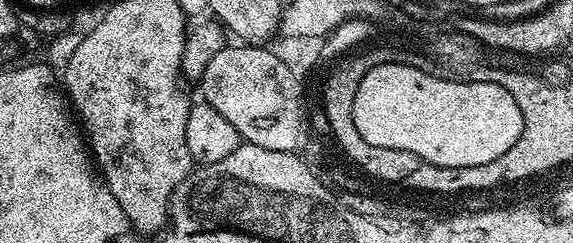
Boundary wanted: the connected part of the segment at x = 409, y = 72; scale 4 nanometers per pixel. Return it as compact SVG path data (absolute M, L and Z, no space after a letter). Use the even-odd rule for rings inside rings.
M403 63L381 64L378 67L371 68L371 70L363 76L363 80L359 84L359 92L355 92L353 119L355 120L355 128L359 128L359 136L363 136L363 140L367 140L367 144L375 144L379 148L399 148L403 152L415 152L415 156L419 156L422 163L430 162L431 164L445 165L451 168L487 164L488 161L503 156L503 152L507 152L521 139L521 129L523 128L523 116L519 112L519 104L515 104L511 92L499 88L499 84L451 83L447 80L436 79L434 76L429 76L426 72L421 72L419 68L404 66Z

